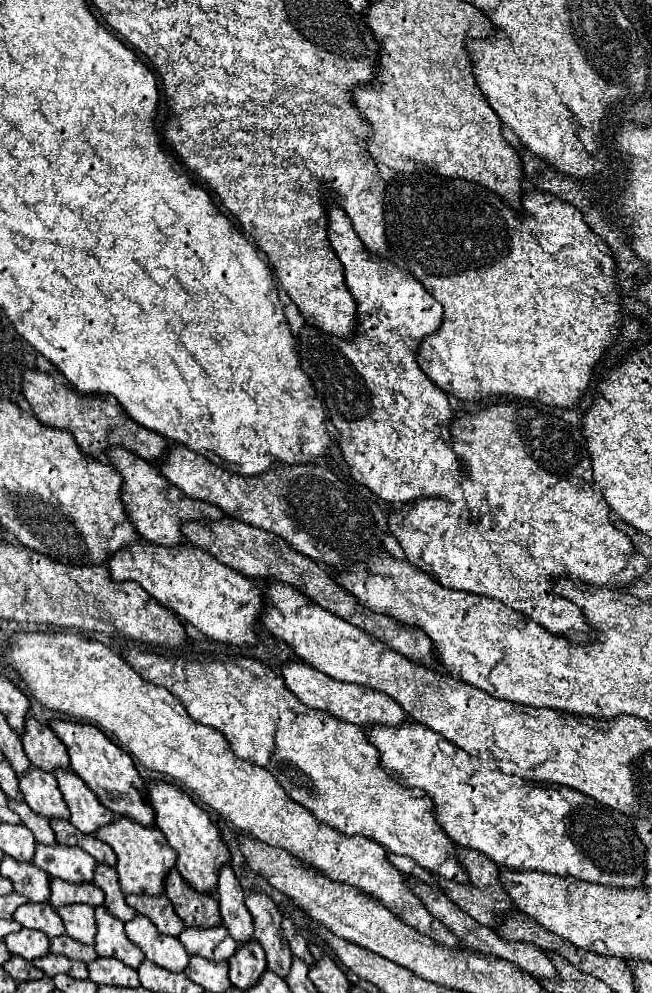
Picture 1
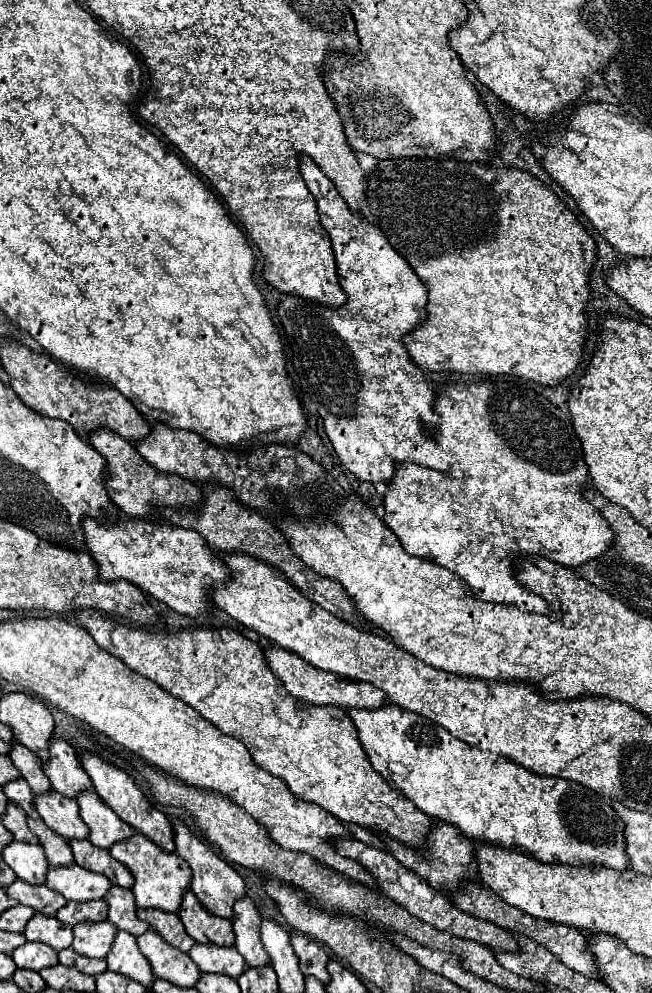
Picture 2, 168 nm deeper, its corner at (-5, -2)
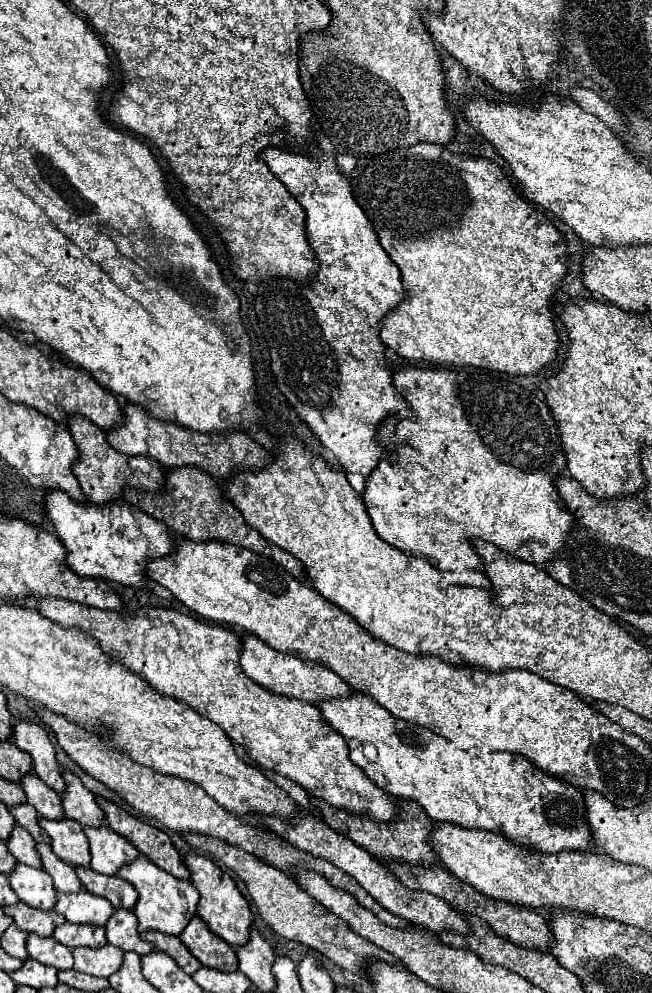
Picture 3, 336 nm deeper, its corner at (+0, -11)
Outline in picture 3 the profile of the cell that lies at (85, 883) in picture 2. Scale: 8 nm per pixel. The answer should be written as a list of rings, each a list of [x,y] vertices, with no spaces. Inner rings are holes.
[[[83,889],[77,893],[59,893],[53,911],[61,913],[71,923],[105,925],[109,913],[113,913],[113,905],[107,899]]]

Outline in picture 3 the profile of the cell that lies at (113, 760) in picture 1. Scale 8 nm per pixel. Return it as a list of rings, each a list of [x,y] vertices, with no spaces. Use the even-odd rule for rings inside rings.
[[[95,795],[95,799],[97,799],[99,807],[103,809],[109,827],[115,833],[119,833],[127,841],[131,841],[139,849],[139,853],[149,857],[153,863],[157,863],[161,869],[165,869],[173,877],[189,879],[189,871],[183,865],[181,855],[177,853],[177,849],[173,847],[171,839],[165,833],[135,819],[123,807],[117,807],[113,801],[109,801],[101,795]]]

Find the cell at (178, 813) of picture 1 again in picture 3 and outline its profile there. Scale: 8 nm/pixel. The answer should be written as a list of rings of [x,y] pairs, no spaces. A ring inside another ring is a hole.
[[[187,853],[183,857],[183,863],[191,871],[189,879],[195,885],[195,889],[199,891],[199,895],[201,895],[199,905],[197,905],[197,915],[207,923],[207,927],[215,935],[225,939],[229,945],[233,945],[233,947],[245,945],[245,939],[249,939],[249,925],[253,923],[253,915],[249,911],[247,901],[239,893],[235,881],[227,873],[223,873],[217,865],[213,865],[213,861],[207,859],[207,857]]]

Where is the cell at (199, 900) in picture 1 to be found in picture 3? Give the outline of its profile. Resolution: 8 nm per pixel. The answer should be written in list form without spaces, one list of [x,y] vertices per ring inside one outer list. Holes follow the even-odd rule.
[[[195,915],[189,925],[181,931],[179,939],[191,949],[191,953],[201,961],[203,967],[213,967],[219,971],[237,971],[235,949],[217,937],[209,927]]]

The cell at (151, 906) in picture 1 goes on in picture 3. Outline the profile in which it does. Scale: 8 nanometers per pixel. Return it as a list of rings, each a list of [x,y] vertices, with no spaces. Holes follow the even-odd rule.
[[[143,931],[139,933],[141,939],[153,943],[155,949],[167,953],[171,959],[177,961],[177,965],[187,973],[187,975],[193,975],[201,963],[191,955],[191,951],[179,941],[179,937],[173,937],[173,935],[167,935],[167,933],[159,933],[159,931]]]

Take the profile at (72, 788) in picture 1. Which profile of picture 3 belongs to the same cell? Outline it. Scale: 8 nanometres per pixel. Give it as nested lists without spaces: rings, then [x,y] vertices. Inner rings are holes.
[[[83,827],[91,843],[91,867],[103,875],[117,875],[117,869],[129,861],[133,861],[139,851],[121,835],[117,835],[111,827]]]

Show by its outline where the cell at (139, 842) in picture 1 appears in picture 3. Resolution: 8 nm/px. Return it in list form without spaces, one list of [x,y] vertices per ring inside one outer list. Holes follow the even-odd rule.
[[[139,855],[135,861],[123,865],[119,869],[119,877],[129,881],[139,893],[137,905],[133,909],[137,919],[139,919],[139,931],[155,929],[155,931],[161,931],[161,933],[179,935],[185,929],[185,925],[189,923],[189,917],[195,915],[199,893],[191,885],[191,881],[173,877],[171,873],[167,873],[167,871],[159,869],[155,863],[151,863],[147,857]]]

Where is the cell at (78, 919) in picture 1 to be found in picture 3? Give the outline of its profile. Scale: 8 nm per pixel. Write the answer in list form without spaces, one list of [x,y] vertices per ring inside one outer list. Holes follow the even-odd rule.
[[[109,943],[105,947],[73,947],[73,969],[93,977],[109,977],[121,967],[121,957],[123,951]]]

